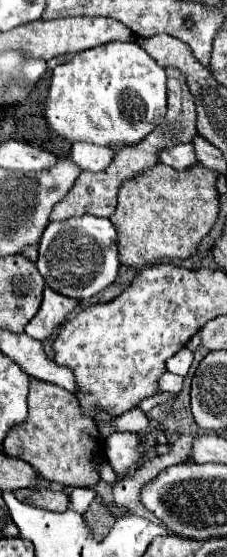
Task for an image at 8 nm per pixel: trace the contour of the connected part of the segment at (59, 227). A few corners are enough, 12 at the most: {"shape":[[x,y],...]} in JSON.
{"shape":[[109,219],[47,225],[37,269],[47,287],[83,301],[117,279]]}

